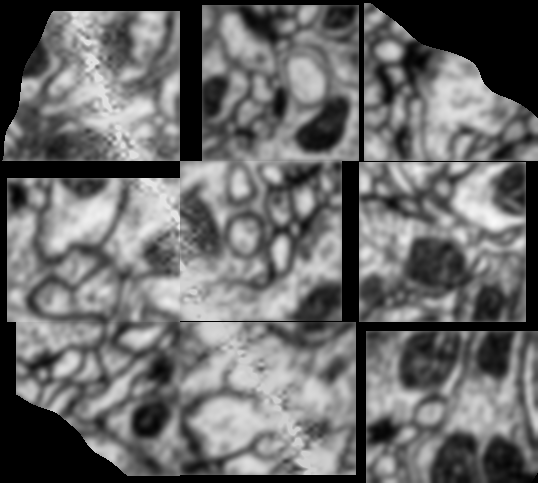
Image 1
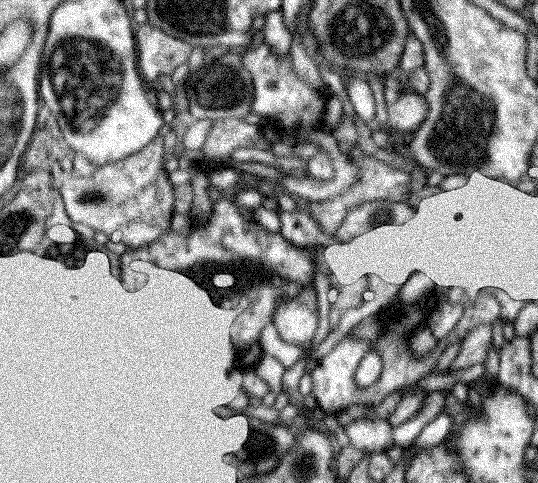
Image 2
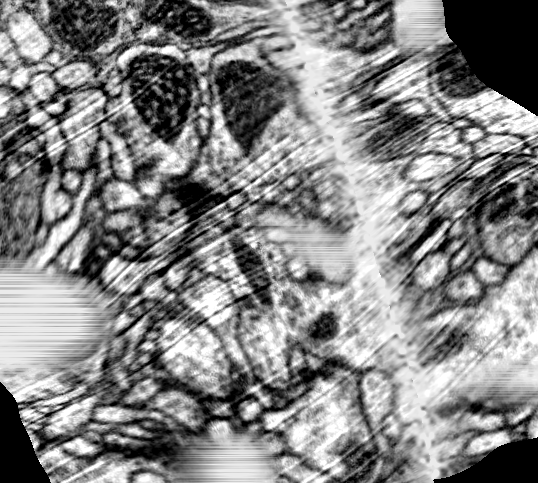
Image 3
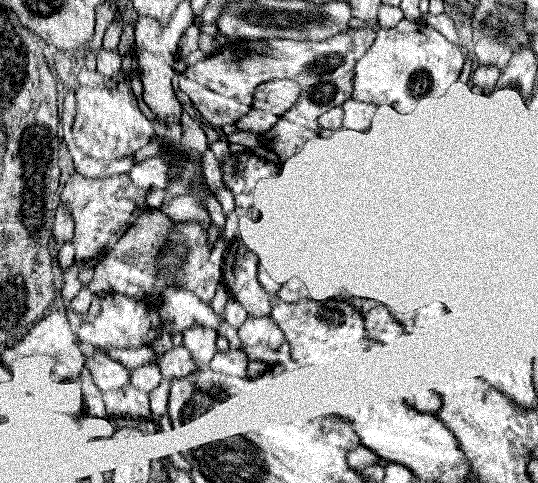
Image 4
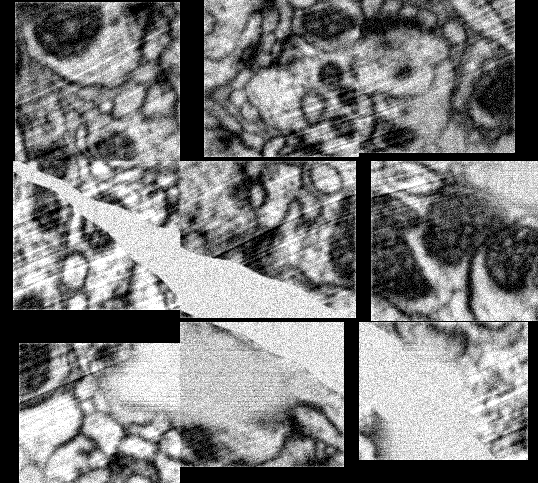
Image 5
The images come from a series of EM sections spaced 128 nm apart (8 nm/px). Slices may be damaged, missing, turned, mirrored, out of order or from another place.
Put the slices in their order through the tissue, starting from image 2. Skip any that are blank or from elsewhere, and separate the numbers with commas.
2, 3, 1, 5, 4

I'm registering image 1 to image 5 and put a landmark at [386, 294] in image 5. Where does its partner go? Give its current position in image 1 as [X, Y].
[162, 270]

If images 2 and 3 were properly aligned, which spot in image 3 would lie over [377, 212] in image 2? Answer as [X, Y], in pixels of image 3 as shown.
[351, 346]

